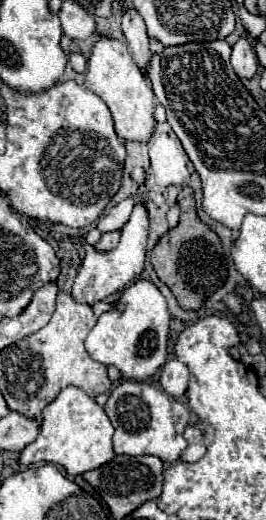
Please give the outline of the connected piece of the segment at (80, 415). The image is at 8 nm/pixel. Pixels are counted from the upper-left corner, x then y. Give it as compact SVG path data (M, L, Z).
M68 386L58 394L54 402L50 402L42 410L40 434L32 444L28 444L20 452L20 462L60 464L66 468L68 474L84 474L88 470L100 468L102 464L114 458L112 436L114 436L114 426L110 424L110 418L106 416L104 408L98 406L94 398L86 396L84 390L76 386Z

